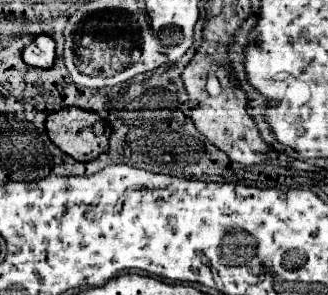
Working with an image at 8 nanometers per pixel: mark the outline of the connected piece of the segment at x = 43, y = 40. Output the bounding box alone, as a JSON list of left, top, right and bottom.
[22,35,56,69]

